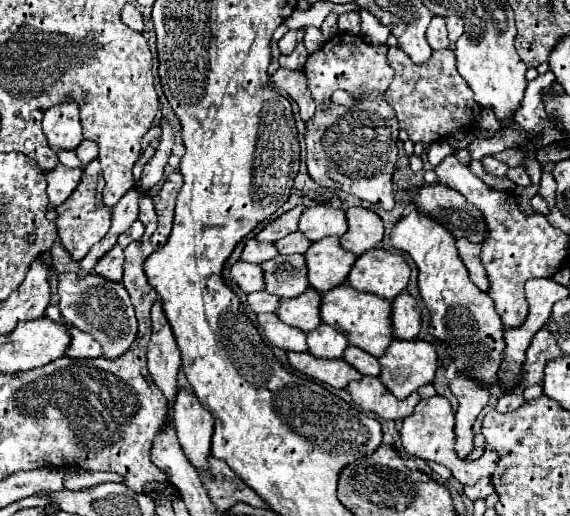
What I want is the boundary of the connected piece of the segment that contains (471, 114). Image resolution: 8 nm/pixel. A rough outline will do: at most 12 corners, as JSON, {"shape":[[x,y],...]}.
{"shape":[[388,45],[386,101],[410,141],[474,129],[482,109],[454,51],[416,65]]}

